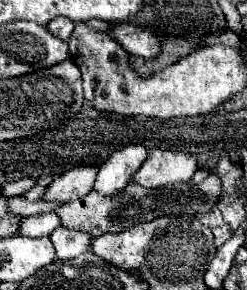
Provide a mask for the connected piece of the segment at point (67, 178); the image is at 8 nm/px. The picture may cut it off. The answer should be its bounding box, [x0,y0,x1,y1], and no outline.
[42,167,98,203]

